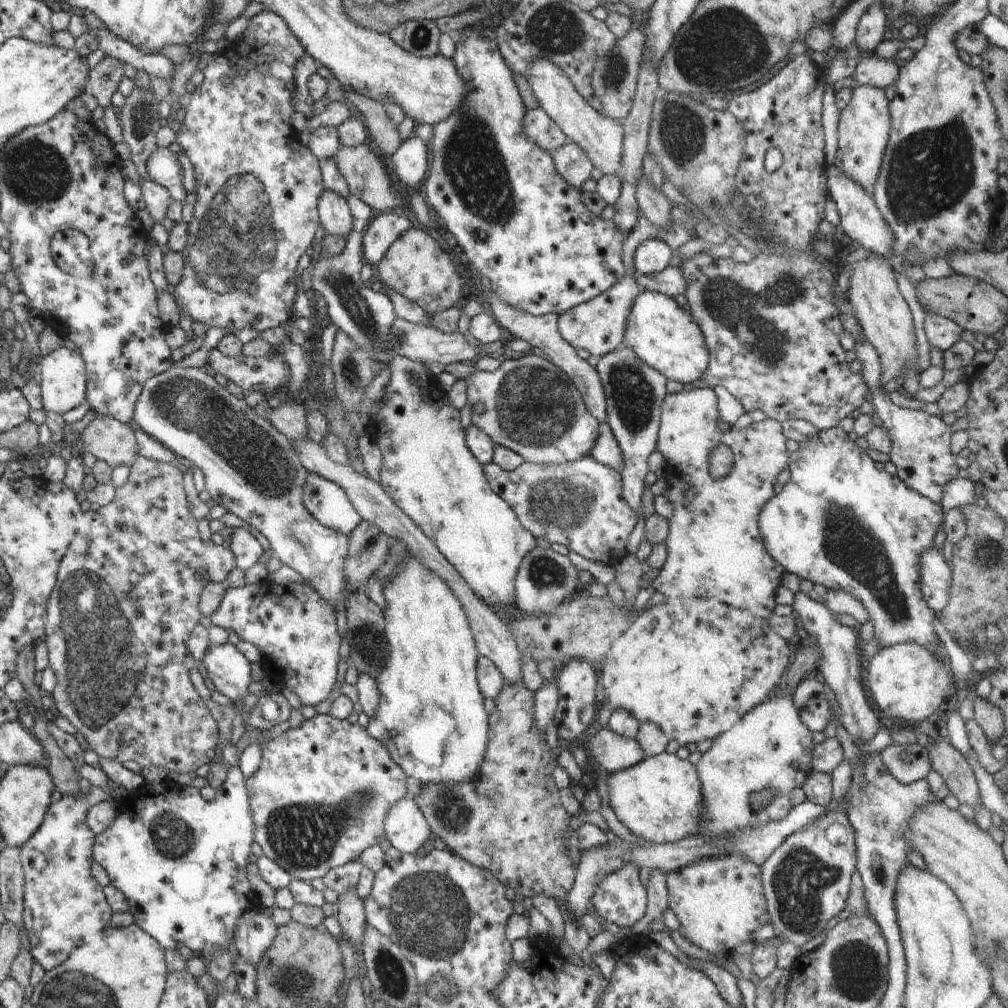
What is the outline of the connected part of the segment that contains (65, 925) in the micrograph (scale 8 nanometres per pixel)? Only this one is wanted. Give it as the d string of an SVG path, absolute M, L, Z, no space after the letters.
M94 785L89 793L80 790L80 795L63 795L59 801L49 806L41 827L21 846L21 863L25 876L23 918L30 941L29 952L34 962L38 962L46 971L62 964L76 946L82 946L100 935L110 924L111 916L114 914L105 900L103 888L90 873L97 834L86 824L88 804L102 803L102 800L114 800L114 796L108 794L106 787Z

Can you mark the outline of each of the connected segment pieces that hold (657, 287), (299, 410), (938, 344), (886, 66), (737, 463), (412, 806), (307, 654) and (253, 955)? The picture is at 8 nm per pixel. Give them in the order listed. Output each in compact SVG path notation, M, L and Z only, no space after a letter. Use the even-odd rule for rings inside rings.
M673 265L656 274L640 274L636 269L633 273L636 284L644 291L662 293L673 299L680 294L685 295L687 280L682 271Z
M285 400L280 406L269 412L268 420L290 441L307 436L306 410L297 401Z
M933 314L925 316L924 328L929 344L942 351L954 346L954 343L960 340L963 331L963 328L952 319Z
M876 53L862 54L852 76L858 84L884 90L899 77L900 62L896 59L886 60Z
M692 389L691 391L682 391L681 393L671 394L668 393L661 406L661 421L659 426L659 433L656 441L656 448L660 454L664 457L665 464L668 468L665 468L664 478L667 480L668 488L664 492L666 500L669 500L672 504L673 514L669 518L669 531L667 539L664 544L667 548L667 557L664 566L660 569L660 573L651 582L652 586L656 589L658 594L664 594L669 599L670 597L682 597L682 598L717 598L720 602L727 604L735 609L747 610L752 616L759 619L767 619L773 613L775 606L774 601L775 592L780 585L782 575L785 570L774 560L767 551L765 544L763 543L760 531L759 531L759 515L763 510L765 504L775 495L774 485L777 483L780 472L790 465L789 451L786 447L787 438L782 433L781 423L774 419L766 419L764 421L758 421L751 423L743 430L737 430L735 427L728 427L728 429L722 431L718 427L719 410L718 410L718 397L713 389ZM720 443L727 444L732 448L734 455L734 462L731 471L727 477L720 480L713 480L709 473L709 458L711 450Z
M410 796L400 799L389 810L385 820L385 833L392 847L411 855L433 837L426 817Z
M264 579L259 583L246 583L243 587L227 588L220 606L209 616L212 624L239 636L262 653L265 674L282 688L288 687L298 694L302 705L314 706L328 698L337 682L340 642L336 625L335 606L322 598L308 584L289 583L282 586Z
M267 908L267 914L264 914L262 909L245 910L241 917L236 921L235 929L233 930L233 939L238 948L238 952L242 955L249 963L252 963L255 968L262 958L262 955L272 946L273 940L275 939L278 926L272 919L270 909Z

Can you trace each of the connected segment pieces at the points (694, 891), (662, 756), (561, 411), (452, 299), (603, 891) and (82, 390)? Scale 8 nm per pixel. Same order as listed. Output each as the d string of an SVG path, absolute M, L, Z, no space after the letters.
M737 854L716 855L698 859L678 867L667 874L669 907L680 923L679 932L688 942L696 944L710 954L720 952L730 955L742 942L752 942L753 934L770 922L767 900L760 880L761 866Z
M660 753L653 757L646 757L638 764L607 773L606 788L608 804L618 820L638 838L648 843L666 844L679 841L686 837L699 834L699 814L702 804L701 782L699 781L697 766L688 760L680 759L674 753Z
M529 354L524 357L520 357L516 360L507 359L500 363L500 366L494 371L482 372L474 369L472 375L469 378L463 378L467 384L467 402L476 406L482 402L484 410L478 412L473 410L471 414L472 425L476 425L481 428L489 437L490 440L496 445L505 446L514 452L524 457L526 462L549 464L549 465L561 465L565 462L572 462L578 460L581 456L590 455L590 449L595 445L598 436L599 420L594 418L594 415L589 413L586 405L583 403L580 391L576 388L576 385L570 380L570 377L558 368L554 363L551 363L544 356L537 356L536 354Z
M412 226L400 234L384 253L376 266L375 278L381 280L385 287L398 291L410 302L415 302L418 306L421 306L422 310L430 316L444 312L444 310L452 308L456 304L465 302L462 288L466 284L466 280L457 266L457 261L452 260L447 250L445 243L432 231L426 233L424 229L421 230Z
M626 865L614 874L608 875L591 896L598 914L607 922L614 922L621 928L632 927L638 920L642 920L647 911L647 887L651 868L637 869L634 865Z
M65 346L53 350L43 357L40 376L45 412L63 415L85 401L87 376L80 353Z

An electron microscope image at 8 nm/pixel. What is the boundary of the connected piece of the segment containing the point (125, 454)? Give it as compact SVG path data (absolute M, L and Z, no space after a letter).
M96 417L81 433L80 449L112 468L122 464L131 468L140 456L132 427L115 418Z

